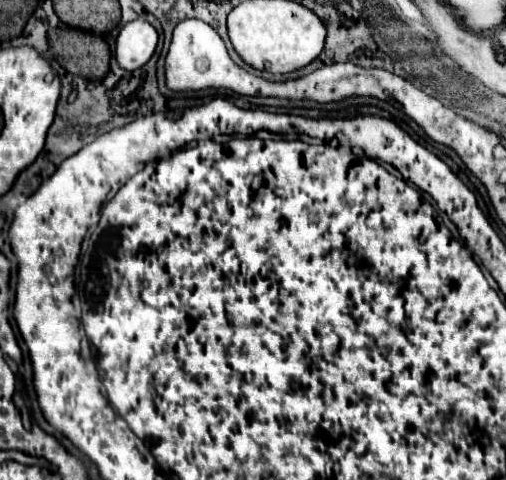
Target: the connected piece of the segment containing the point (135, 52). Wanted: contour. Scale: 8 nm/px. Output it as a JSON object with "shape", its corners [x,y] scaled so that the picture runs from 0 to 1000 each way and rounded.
{"shape":[[[275,35],[251,48],[231,77],[231,98],[227,98],[231,131],[251,148],[283,140],[306,110],[310,81],[314,81],[310,60],[291,40]]]}

